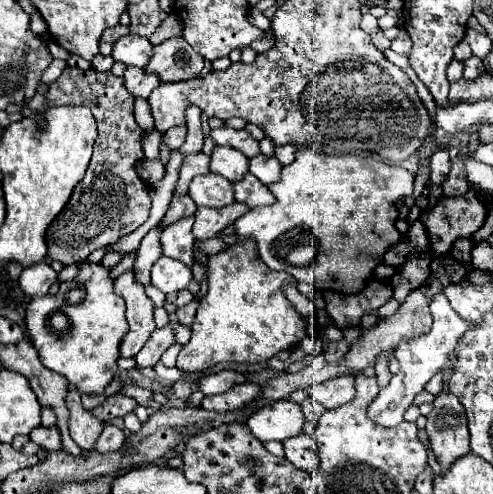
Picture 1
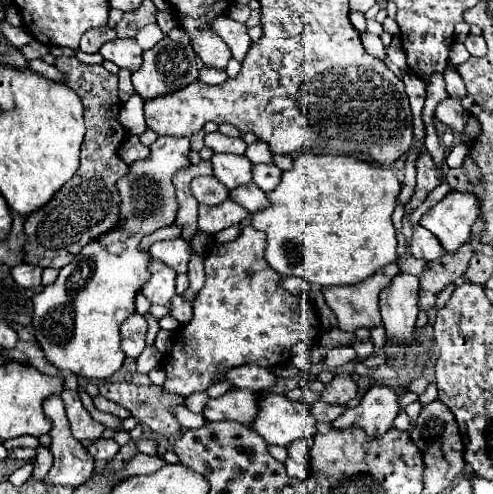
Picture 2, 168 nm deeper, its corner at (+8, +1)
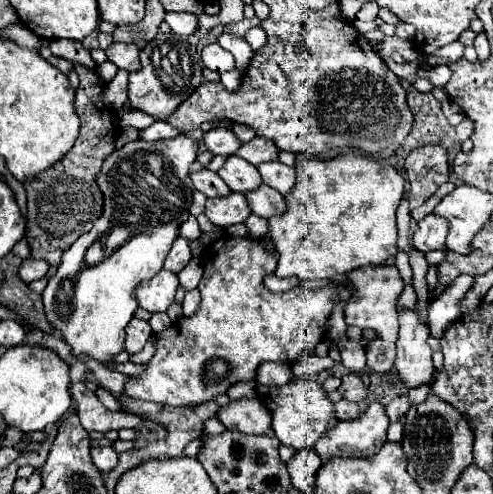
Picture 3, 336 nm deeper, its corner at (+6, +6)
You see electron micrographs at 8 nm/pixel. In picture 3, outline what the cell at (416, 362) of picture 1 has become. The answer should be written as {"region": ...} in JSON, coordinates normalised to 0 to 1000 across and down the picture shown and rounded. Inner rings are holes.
{"region":[[[755,814],[746,830],[722,854],[690,854],[677,870],[669,870],[669,887],[653,887],[641,895],[645,923],[661,935],[677,923],[759,923],[783,895],[787,846],[779,822]]]}

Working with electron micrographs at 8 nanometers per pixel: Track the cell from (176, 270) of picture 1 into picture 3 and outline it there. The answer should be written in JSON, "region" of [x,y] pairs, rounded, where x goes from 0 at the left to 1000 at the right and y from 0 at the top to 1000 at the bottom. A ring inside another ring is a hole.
{"region":[[[329,547],[312,563],[292,567],[272,595],[284,623],[300,628],[304,636],[316,636],[341,628],[341,619],[353,611],[357,583],[361,583],[361,559],[353,551]]]}

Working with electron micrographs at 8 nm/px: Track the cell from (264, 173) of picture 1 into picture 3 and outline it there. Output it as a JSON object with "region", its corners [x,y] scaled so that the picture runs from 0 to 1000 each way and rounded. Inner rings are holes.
{"region":[[[564,324],[523,332],[523,348],[531,356],[531,368],[544,372],[548,381],[564,385],[572,397],[588,393],[588,385],[600,372],[600,344],[592,336],[564,328]]]}

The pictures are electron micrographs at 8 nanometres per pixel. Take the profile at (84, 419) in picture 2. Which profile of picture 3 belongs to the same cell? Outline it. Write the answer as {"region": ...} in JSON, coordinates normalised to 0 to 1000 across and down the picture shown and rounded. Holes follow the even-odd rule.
{"region":[[[154,773],[142,781],[142,798],[158,822],[158,846],[170,870],[187,874],[219,874],[219,870],[247,870],[247,866],[280,866],[288,858],[288,846],[276,838],[256,834],[223,834],[207,822],[199,802],[183,794],[166,773]]]}

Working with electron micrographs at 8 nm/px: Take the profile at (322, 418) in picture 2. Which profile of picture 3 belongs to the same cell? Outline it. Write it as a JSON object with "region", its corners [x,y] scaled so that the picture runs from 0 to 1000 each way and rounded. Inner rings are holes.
{"region":[[[690,810],[677,822],[682,822],[682,838],[690,850],[722,850],[730,842],[730,822],[722,814]]]}

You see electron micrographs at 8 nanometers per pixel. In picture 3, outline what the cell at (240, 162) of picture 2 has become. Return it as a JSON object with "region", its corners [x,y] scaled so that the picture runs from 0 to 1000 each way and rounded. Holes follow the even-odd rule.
{"region":[[[475,312],[462,316],[458,332],[442,344],[442,352],[467,377],[471,389],[507,389],[531,372],[523,344],[507,328]]]}

